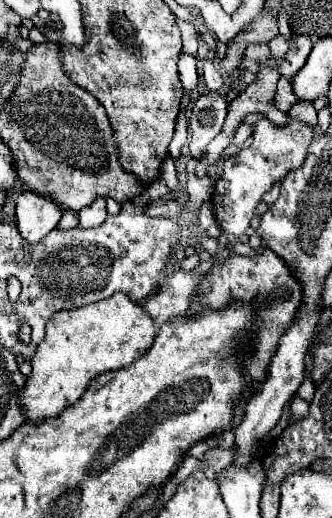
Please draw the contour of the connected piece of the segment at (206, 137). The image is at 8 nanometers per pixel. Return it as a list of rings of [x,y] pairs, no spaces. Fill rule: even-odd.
[[[211,96],[211,104],[201,108],[193,108],[191,104],[191,116],[189,116],[189,130],[191,130],[191,144],[189,144],[189,156],[199,160],[205,152],[205,146],[221,132],[225,114],[227,114],[227,100],[225,96]],[[215,98],[223,98],[223,104],[217,104]]]

